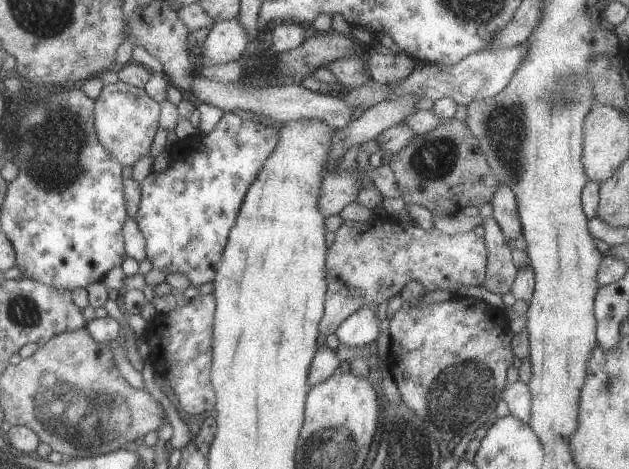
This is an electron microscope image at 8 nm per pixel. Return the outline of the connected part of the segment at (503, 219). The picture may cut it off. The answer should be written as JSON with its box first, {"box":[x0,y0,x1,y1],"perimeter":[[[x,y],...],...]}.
{"box":[493,184,522,241],"perimeter":[[[499,184],[493,201],[493,217],[500,225],[507,241],[522,239],[522,223],[518,214],[517,198],[508,184]]]}

